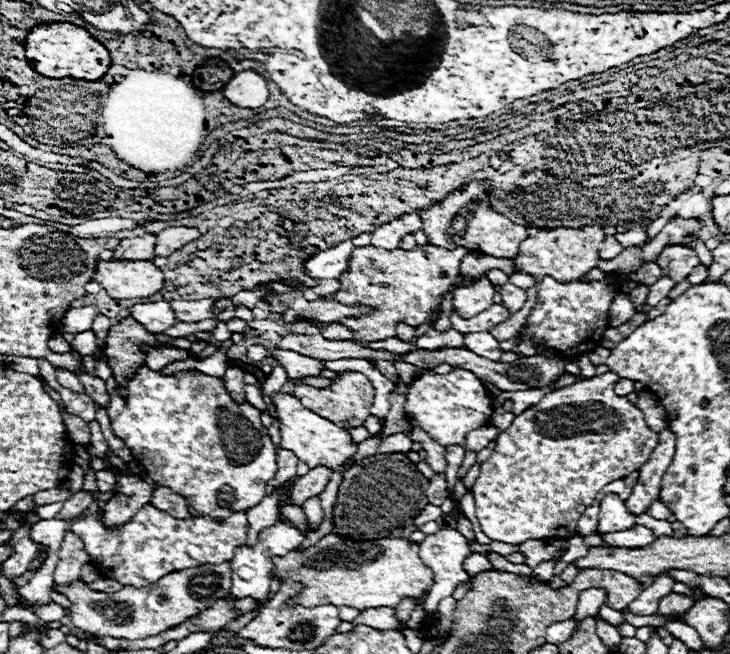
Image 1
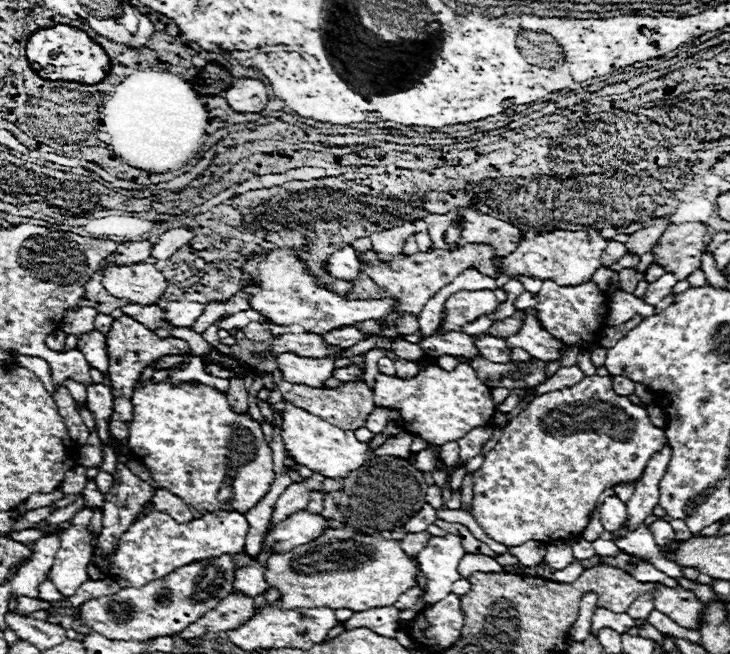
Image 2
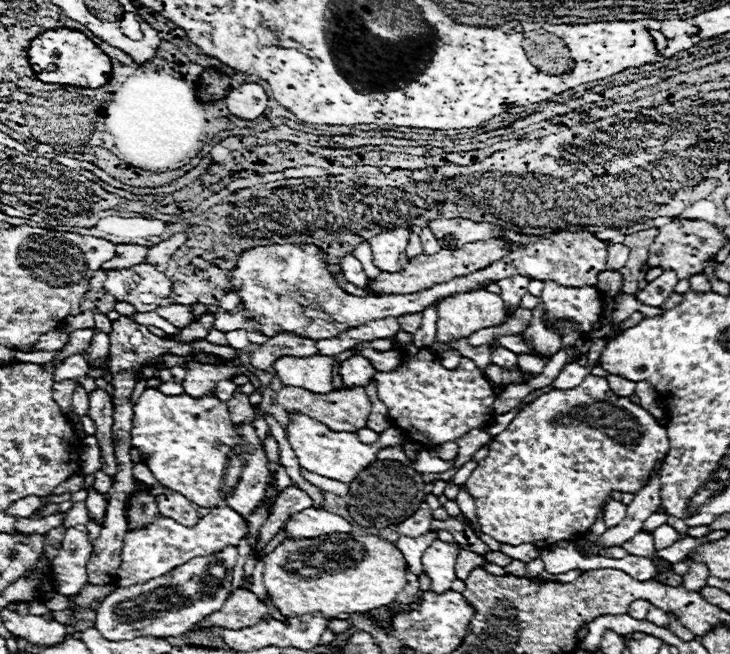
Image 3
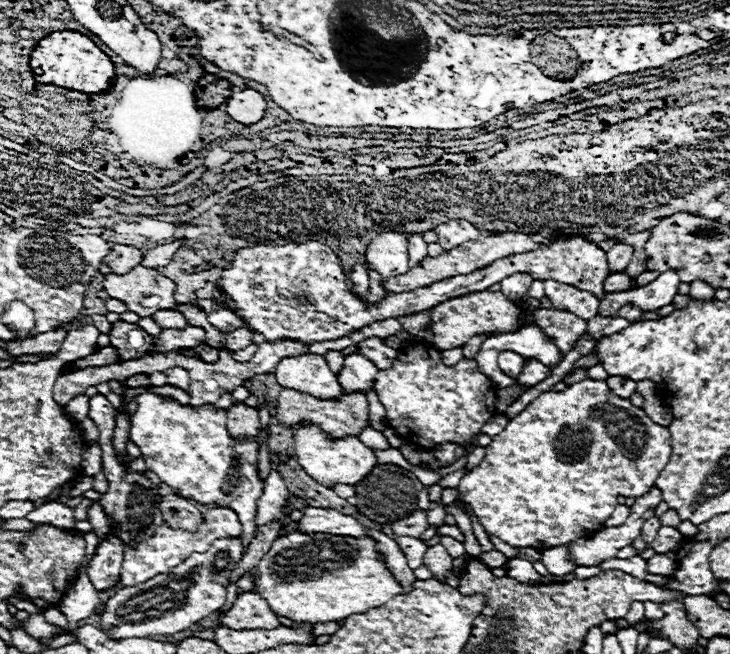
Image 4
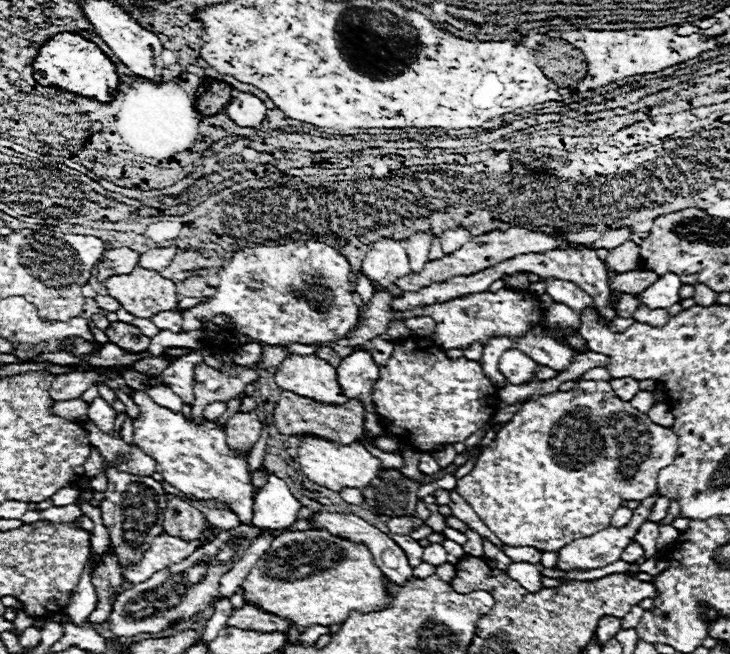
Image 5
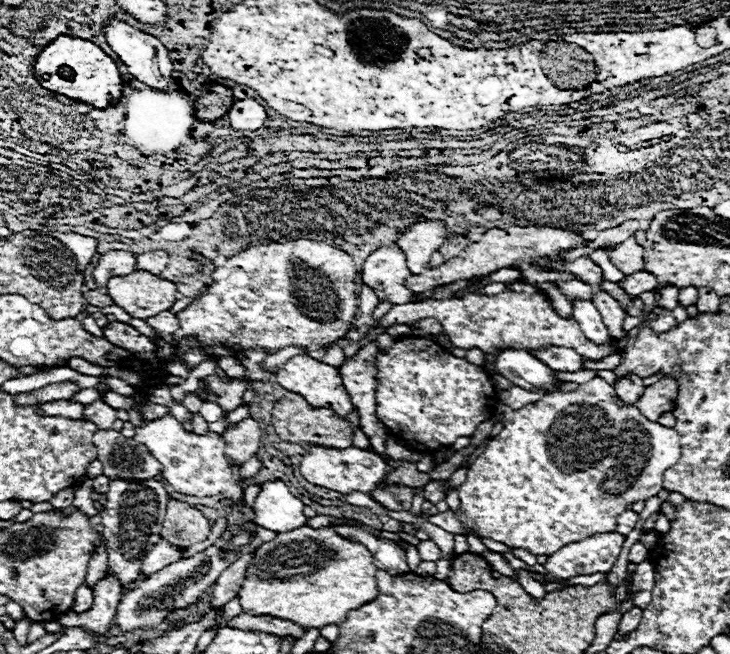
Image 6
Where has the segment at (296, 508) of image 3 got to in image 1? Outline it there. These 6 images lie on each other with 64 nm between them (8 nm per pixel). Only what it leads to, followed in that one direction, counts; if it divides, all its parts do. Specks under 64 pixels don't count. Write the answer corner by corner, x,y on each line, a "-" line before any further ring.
316,466
308,474
300,476
292,486
292,496
290,496
292,504
302,506
308,498
320,494
328,484
330,474
332,474
332,470
328,466

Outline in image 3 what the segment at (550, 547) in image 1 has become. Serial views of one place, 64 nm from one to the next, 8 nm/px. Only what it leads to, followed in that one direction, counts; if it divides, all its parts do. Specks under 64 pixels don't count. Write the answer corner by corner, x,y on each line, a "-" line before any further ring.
502,544
500,552
504,552
506,556
510,556
514,560
524,562
524,564
530,564
534,558
540,558
540,548
536,544
520,544
520,546

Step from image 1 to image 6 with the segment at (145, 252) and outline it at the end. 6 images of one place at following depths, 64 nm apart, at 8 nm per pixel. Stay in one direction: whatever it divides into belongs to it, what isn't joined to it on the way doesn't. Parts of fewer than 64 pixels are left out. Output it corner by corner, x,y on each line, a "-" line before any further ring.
110,250
108,254
104,254
98,264
94,266
94,276
100,276
102,272
102,282
100,286
104,286
104,282
108,282
108,278
112,278
112,274
132,274
136,266
136,254
126,252
126,250

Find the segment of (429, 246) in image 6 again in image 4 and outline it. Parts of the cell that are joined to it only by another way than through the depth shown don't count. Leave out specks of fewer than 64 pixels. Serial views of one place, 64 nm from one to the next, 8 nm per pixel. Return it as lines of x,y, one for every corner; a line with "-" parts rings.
410,234
408,254
410,254
412,266
416,266
416,262
420,262
420,258
426,258
426,242
424,242
422,234

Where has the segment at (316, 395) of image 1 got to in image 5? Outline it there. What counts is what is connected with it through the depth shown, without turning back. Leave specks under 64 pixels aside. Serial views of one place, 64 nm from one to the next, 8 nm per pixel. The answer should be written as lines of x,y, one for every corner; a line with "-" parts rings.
284,390
280,394
280,400
276,402
274,410
274,424
282,434
316,434
320,438
328,438
332,442
354,442
364,434
364,406
358,398
350,398
342,406
332,406
332,404
322,404
314,402
312,398
298,396
294,392

